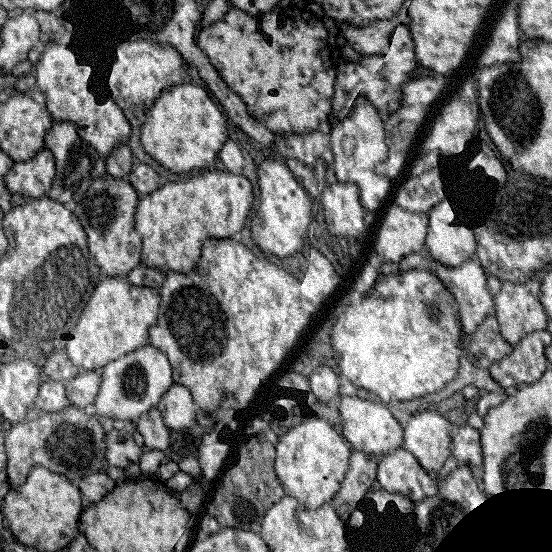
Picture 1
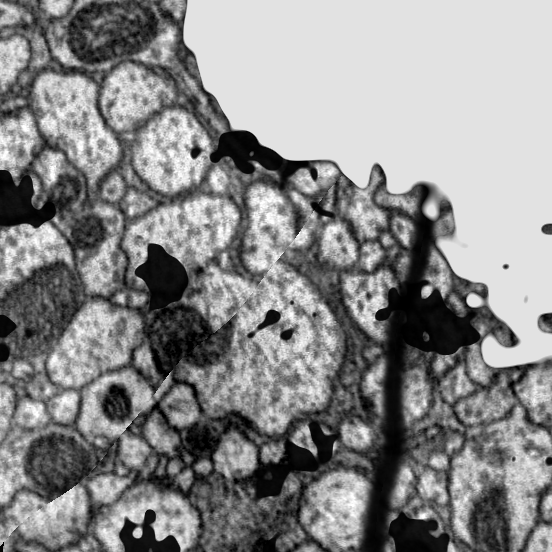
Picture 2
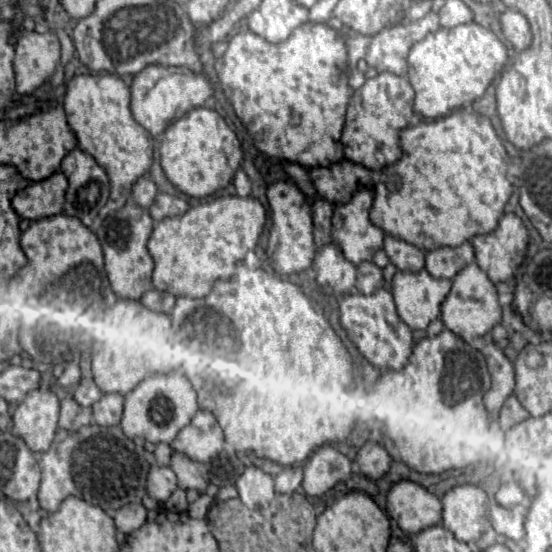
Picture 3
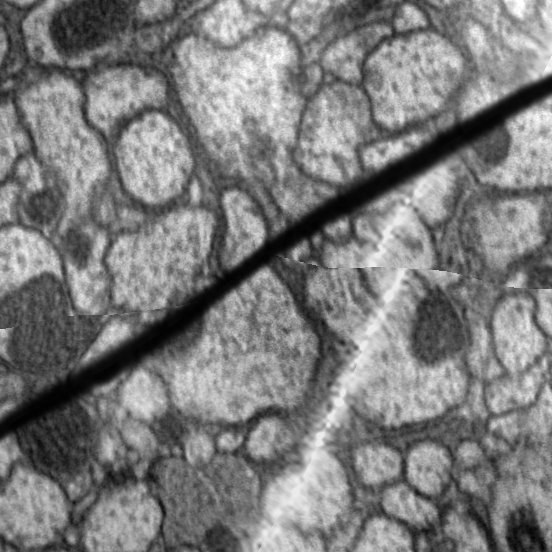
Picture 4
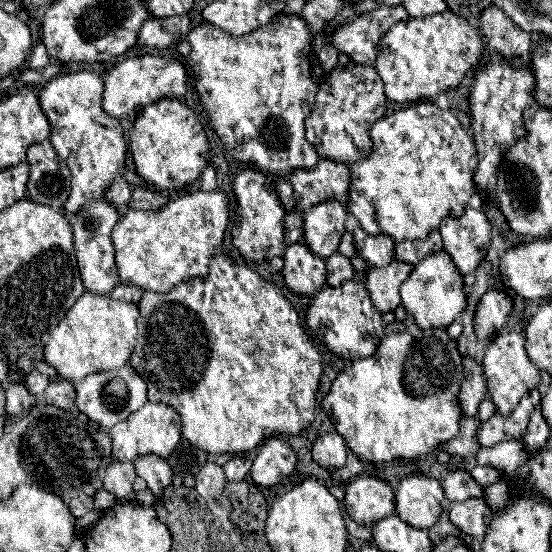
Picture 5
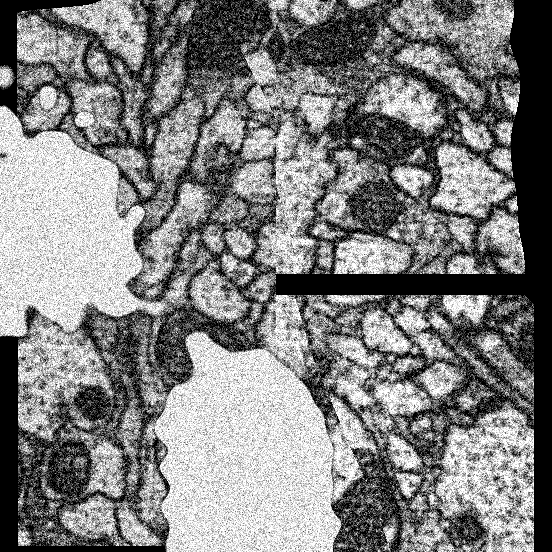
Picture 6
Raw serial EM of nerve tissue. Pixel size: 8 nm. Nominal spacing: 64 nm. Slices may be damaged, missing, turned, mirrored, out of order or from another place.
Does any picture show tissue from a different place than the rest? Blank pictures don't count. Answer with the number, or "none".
6

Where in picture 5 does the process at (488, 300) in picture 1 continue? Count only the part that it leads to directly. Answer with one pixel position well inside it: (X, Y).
(474, 389)

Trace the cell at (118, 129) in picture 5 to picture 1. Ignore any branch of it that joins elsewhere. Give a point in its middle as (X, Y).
(73, 76)

